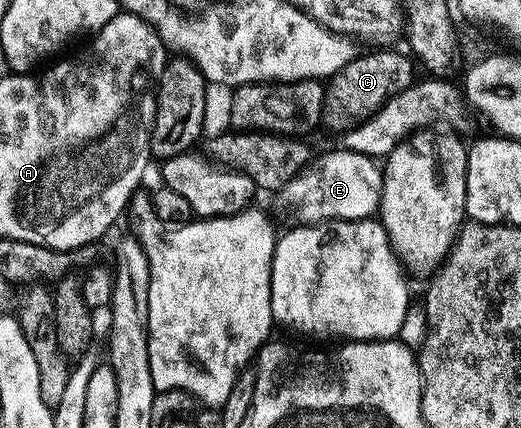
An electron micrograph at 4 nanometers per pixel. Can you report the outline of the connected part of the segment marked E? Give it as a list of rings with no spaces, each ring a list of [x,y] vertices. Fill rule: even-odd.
[[[339,148],[320,156],[315,155],[273,195],[273,217],[284,228],[314,225],[336,218],[366,218],[379,209],[381,196],[382,170],[377,161],[369,155]]]

